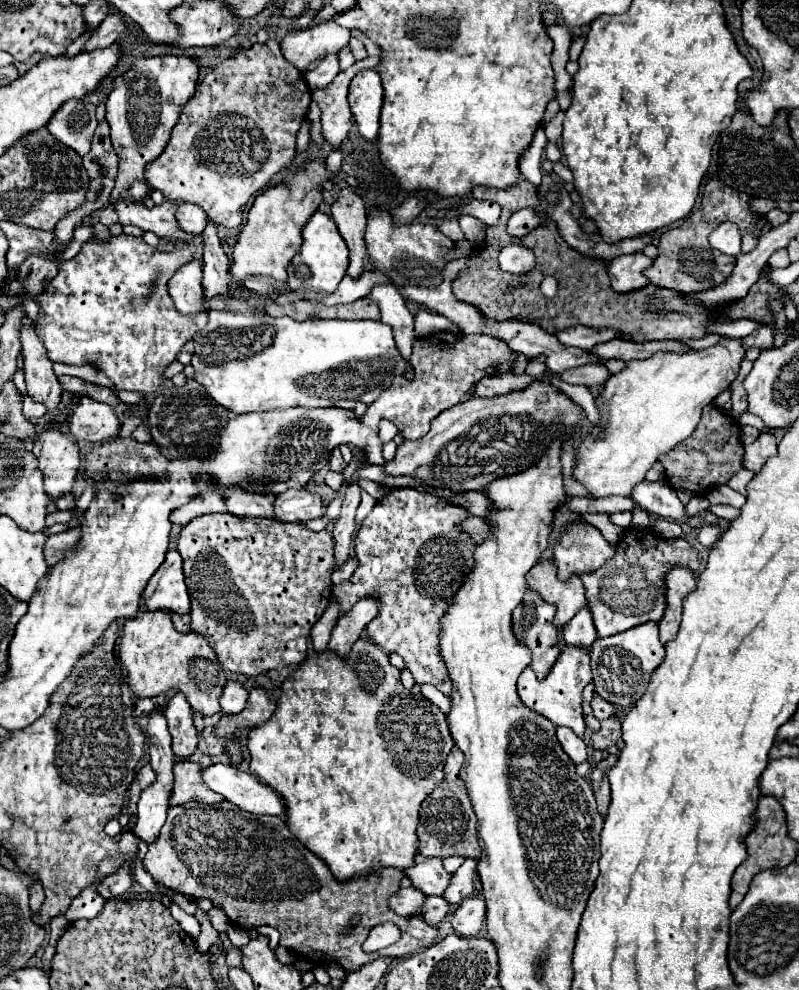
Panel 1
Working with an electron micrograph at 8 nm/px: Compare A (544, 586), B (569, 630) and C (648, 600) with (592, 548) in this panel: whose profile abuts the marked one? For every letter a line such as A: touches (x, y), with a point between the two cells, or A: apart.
A: touches (558, 577)
B: apart
C: touches (603, 564)

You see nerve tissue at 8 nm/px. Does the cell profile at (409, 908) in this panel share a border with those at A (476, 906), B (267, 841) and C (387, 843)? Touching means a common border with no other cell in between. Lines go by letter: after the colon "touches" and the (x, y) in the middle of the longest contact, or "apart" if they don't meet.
A: apart
B: touches (393, 910)
C: apart

